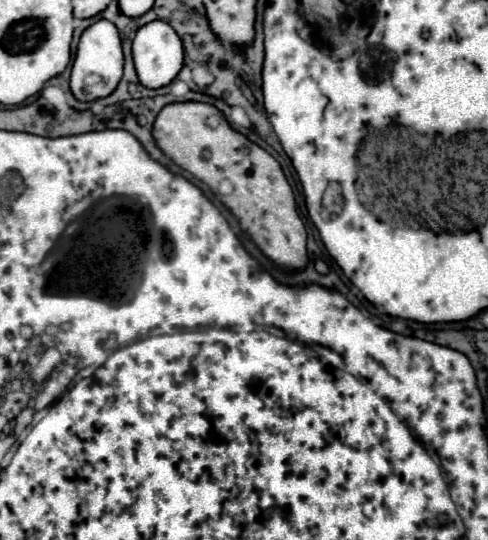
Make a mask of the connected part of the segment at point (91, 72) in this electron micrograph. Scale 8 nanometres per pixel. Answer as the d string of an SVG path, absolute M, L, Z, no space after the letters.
M104 18L94 22L80 36L76 60L72 64L72 82L70 82L72 94L78 100L96 100L112 94L122 78L122 66L124 66L124 54L116 26Z

